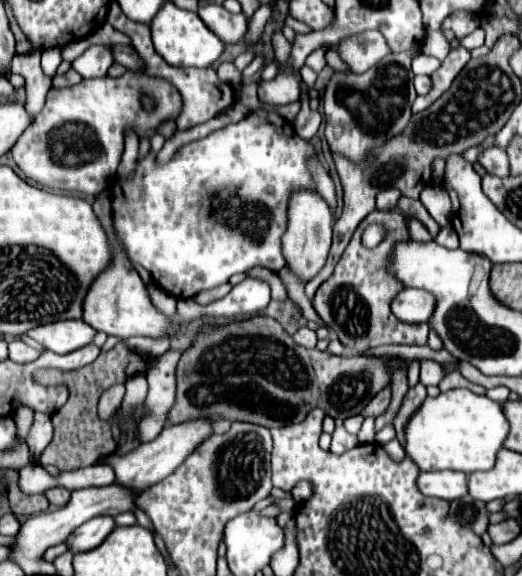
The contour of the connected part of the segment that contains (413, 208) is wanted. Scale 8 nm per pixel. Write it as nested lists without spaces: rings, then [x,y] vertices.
[[[401,197],[399,199],[399,209],[407,215],[407,217],[415,217],[415,219],[419,219],[427,229],[429,229],[429,233],[435,237],[437,235],[437,231],[439,231],[439,225],[435,225],[435,221],[433,221],[433,217],[427,213],[427,209],[423,207],[423,203],[421,201],[415,201],[415,199],[407,199],[407,197]]]

